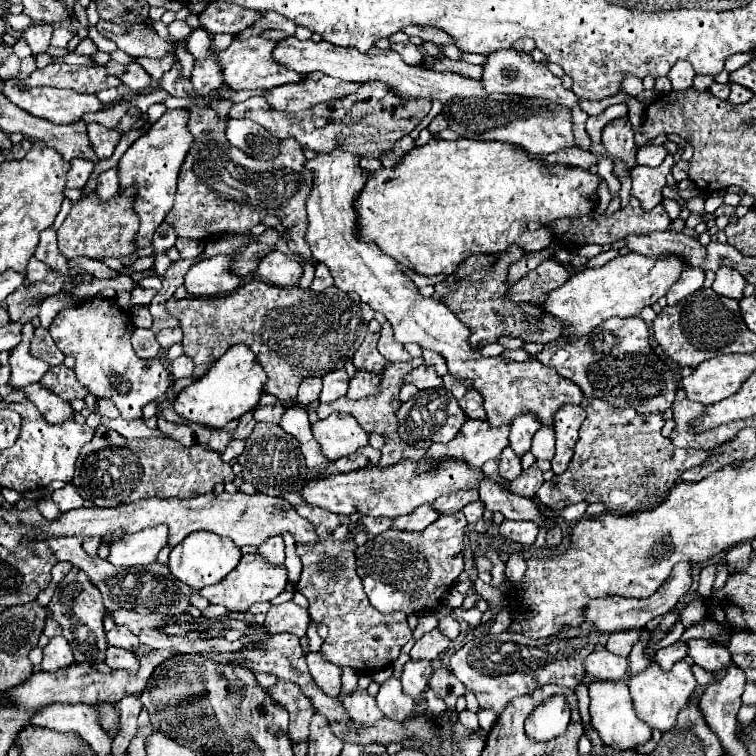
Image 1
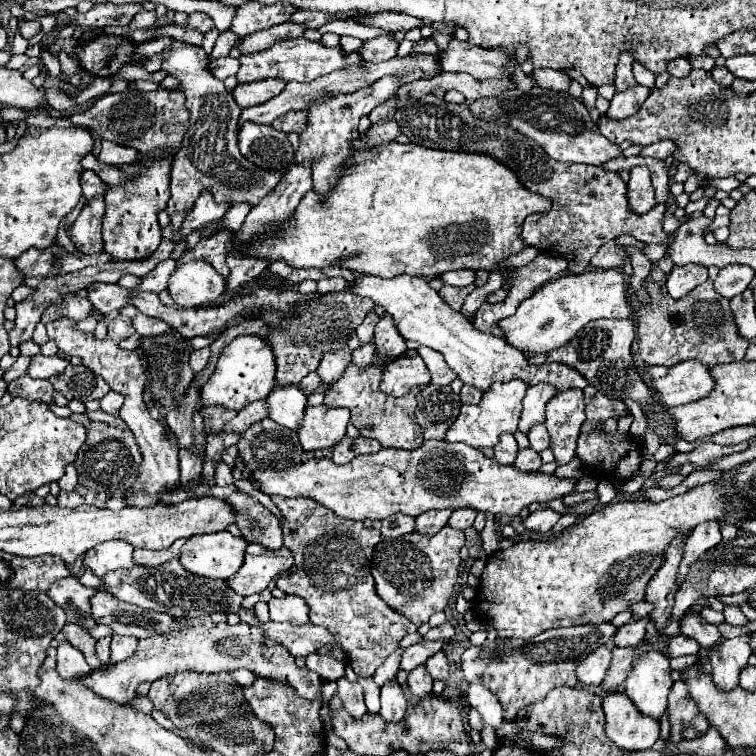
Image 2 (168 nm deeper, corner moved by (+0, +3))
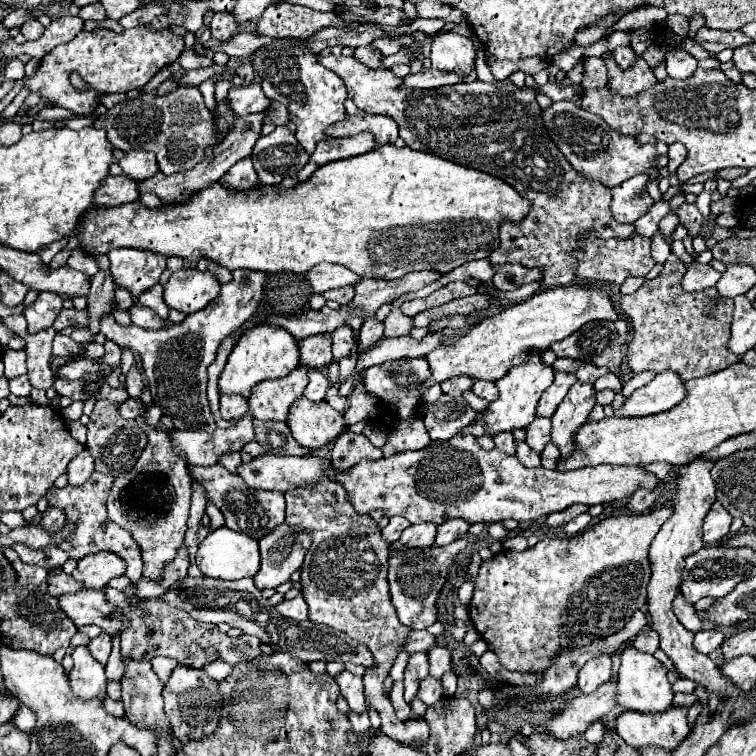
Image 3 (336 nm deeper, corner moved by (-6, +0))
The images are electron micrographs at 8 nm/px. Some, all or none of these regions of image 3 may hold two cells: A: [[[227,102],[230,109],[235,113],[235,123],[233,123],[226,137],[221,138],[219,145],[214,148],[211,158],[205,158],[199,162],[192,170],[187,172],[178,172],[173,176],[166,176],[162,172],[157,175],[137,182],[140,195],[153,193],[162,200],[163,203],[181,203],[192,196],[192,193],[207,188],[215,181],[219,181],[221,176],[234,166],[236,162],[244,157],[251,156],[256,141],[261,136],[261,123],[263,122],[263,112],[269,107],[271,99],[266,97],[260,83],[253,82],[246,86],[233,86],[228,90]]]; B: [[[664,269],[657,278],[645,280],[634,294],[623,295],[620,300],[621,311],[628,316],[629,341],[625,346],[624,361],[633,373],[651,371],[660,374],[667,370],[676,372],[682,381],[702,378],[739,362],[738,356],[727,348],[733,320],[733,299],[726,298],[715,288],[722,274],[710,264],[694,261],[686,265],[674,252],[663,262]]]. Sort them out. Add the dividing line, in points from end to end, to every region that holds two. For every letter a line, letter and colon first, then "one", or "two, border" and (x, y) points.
A: two, border (262, 113), (260, 111), (235, 117)
B: two, border (688, 265), (680, 279), (680, 285), (686, 291), (700, 290), (710, 286), (714, 287)

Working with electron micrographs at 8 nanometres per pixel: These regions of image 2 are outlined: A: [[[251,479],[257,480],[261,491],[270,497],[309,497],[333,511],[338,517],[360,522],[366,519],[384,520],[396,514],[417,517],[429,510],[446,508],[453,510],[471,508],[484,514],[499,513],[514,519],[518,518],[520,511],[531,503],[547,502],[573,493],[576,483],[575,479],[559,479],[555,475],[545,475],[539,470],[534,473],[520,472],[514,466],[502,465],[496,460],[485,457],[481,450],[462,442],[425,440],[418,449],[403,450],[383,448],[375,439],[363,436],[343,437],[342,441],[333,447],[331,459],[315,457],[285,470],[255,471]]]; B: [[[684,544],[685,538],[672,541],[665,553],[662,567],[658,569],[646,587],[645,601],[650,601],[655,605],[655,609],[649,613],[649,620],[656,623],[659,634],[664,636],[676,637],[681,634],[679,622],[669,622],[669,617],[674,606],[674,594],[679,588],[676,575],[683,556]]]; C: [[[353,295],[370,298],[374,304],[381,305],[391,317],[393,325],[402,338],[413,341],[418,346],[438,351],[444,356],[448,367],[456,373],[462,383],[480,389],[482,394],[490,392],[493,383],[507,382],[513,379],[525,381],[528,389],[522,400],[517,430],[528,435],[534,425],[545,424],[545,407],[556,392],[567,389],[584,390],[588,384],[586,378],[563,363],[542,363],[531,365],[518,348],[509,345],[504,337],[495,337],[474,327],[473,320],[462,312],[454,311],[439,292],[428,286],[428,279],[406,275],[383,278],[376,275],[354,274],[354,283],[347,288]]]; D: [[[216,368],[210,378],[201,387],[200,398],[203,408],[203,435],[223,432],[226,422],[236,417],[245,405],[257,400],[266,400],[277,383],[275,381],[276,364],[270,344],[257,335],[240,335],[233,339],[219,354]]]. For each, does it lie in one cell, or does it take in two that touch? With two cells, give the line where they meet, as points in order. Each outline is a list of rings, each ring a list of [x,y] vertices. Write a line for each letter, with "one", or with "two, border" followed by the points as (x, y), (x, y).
A: two, border (382, 448), (373, 453), (358, 454), (348, 462), (341, 464), (330, 459)
B: one
C: two, border (529, 386), (531, 384), (546, 383), (555, 392)
D: two, border (203, 407), (210, 405), (223, 406), (236, 412)

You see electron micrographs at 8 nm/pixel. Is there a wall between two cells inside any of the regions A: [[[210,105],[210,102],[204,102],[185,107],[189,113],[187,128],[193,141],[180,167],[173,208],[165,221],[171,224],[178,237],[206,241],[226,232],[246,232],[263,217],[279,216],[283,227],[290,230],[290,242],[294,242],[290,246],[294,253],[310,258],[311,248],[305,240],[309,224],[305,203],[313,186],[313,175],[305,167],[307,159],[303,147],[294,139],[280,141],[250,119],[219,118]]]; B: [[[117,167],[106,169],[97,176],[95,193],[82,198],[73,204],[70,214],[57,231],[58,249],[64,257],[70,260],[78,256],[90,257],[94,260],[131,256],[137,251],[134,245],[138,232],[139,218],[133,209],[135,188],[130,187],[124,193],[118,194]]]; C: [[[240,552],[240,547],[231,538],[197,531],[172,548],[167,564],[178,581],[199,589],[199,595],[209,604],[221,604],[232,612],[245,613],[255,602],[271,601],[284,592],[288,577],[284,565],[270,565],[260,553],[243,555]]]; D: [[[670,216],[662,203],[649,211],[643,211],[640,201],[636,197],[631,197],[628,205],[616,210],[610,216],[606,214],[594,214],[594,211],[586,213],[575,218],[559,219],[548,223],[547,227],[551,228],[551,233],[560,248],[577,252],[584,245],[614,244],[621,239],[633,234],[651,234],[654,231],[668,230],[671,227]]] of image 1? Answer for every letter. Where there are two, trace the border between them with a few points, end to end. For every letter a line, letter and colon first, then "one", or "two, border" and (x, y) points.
A: two, border (229, 119), (226, 122), (226, 138), (253, 158), (275, 158), (279, 153), (281, 141)
B: two, border (116, 192), (106, 201), (100, 199), (95, 193)
C: two, border (242, 554), (239, 562), (222, 579), (199, 589)
D: one

